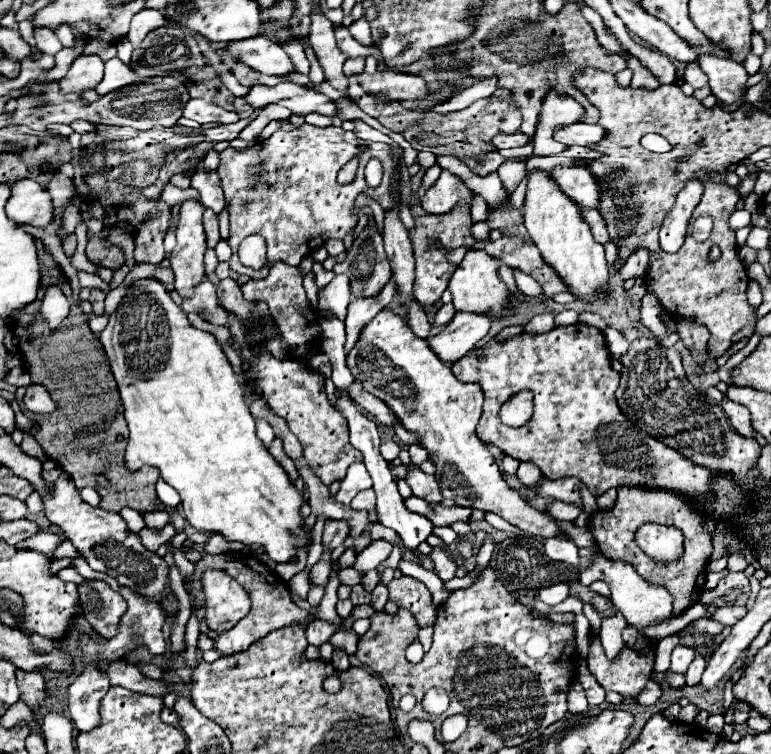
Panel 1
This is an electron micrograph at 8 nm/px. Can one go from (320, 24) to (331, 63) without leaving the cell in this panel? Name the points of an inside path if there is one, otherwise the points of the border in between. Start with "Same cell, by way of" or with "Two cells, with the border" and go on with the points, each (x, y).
Same cell, by way of (327, 44)

